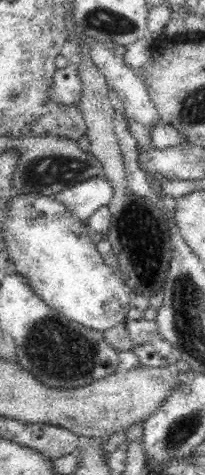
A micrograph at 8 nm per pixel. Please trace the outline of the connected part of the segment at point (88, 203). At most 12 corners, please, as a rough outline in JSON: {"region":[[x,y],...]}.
{"region":[[103,174],[55,194],[80,224],[110,206],[113,187]]}

